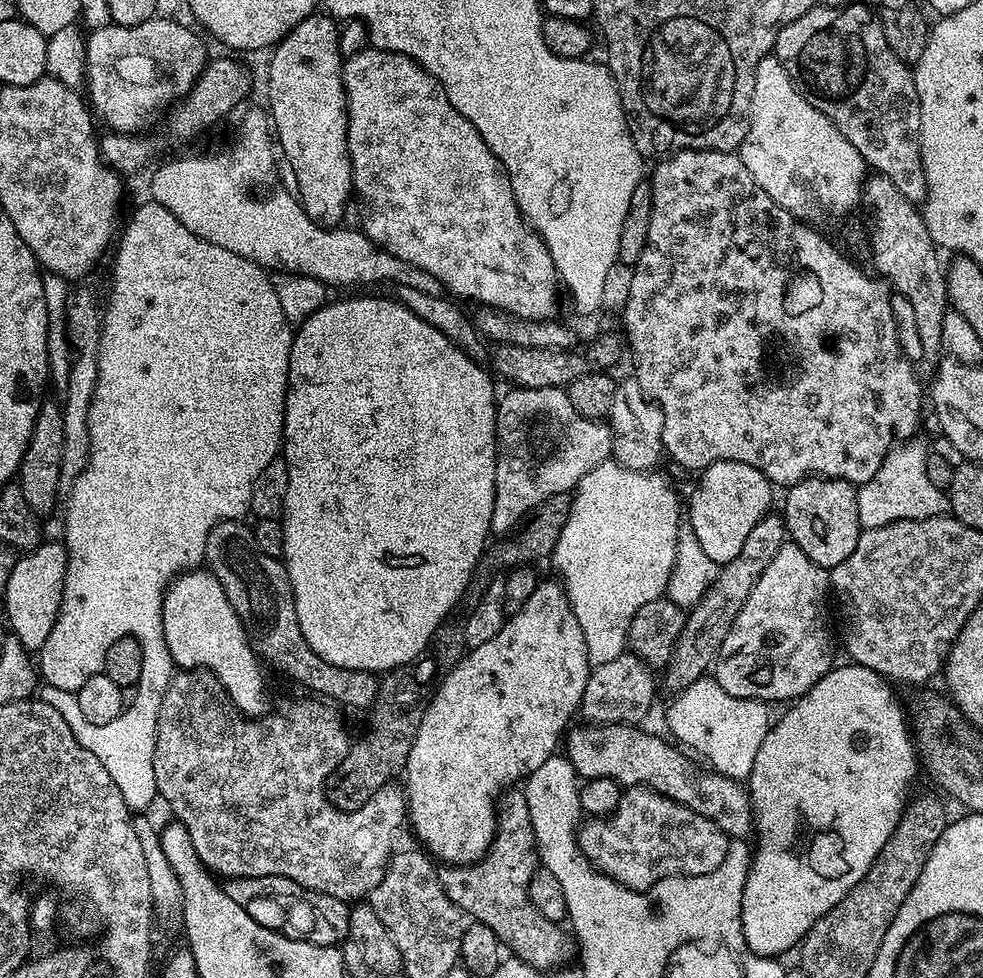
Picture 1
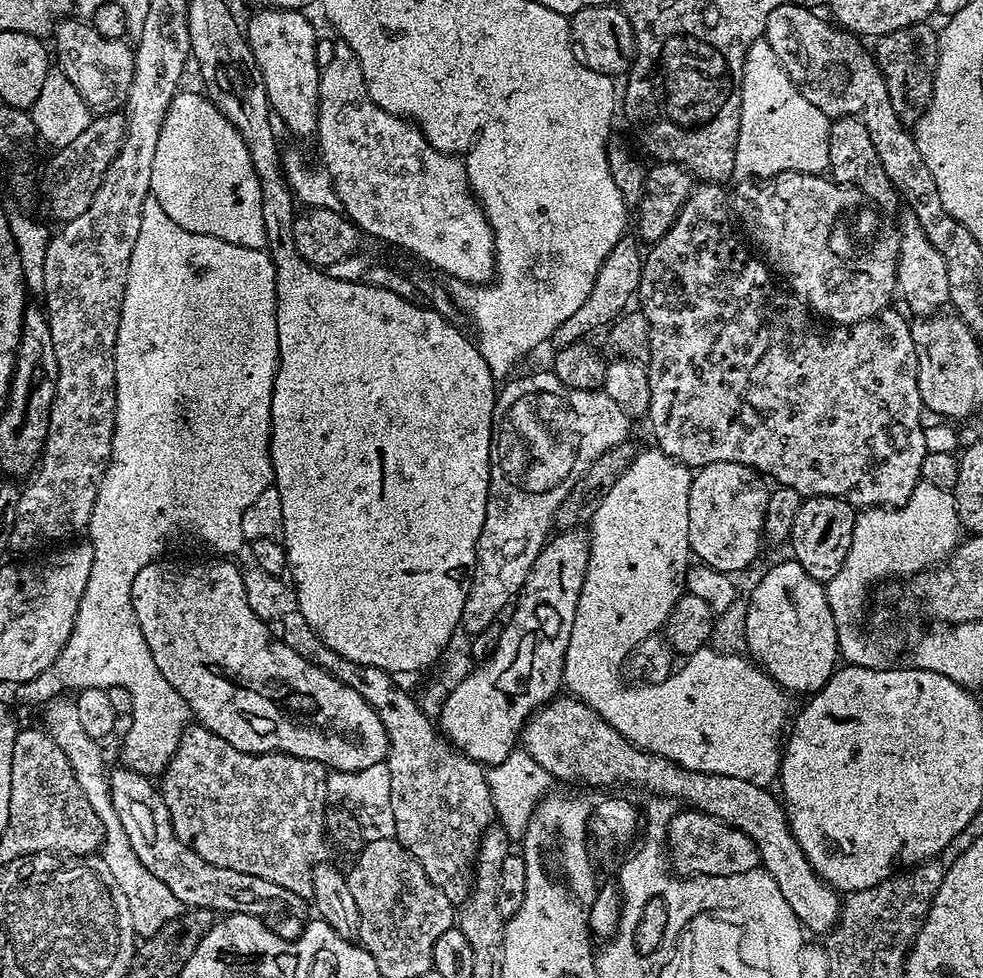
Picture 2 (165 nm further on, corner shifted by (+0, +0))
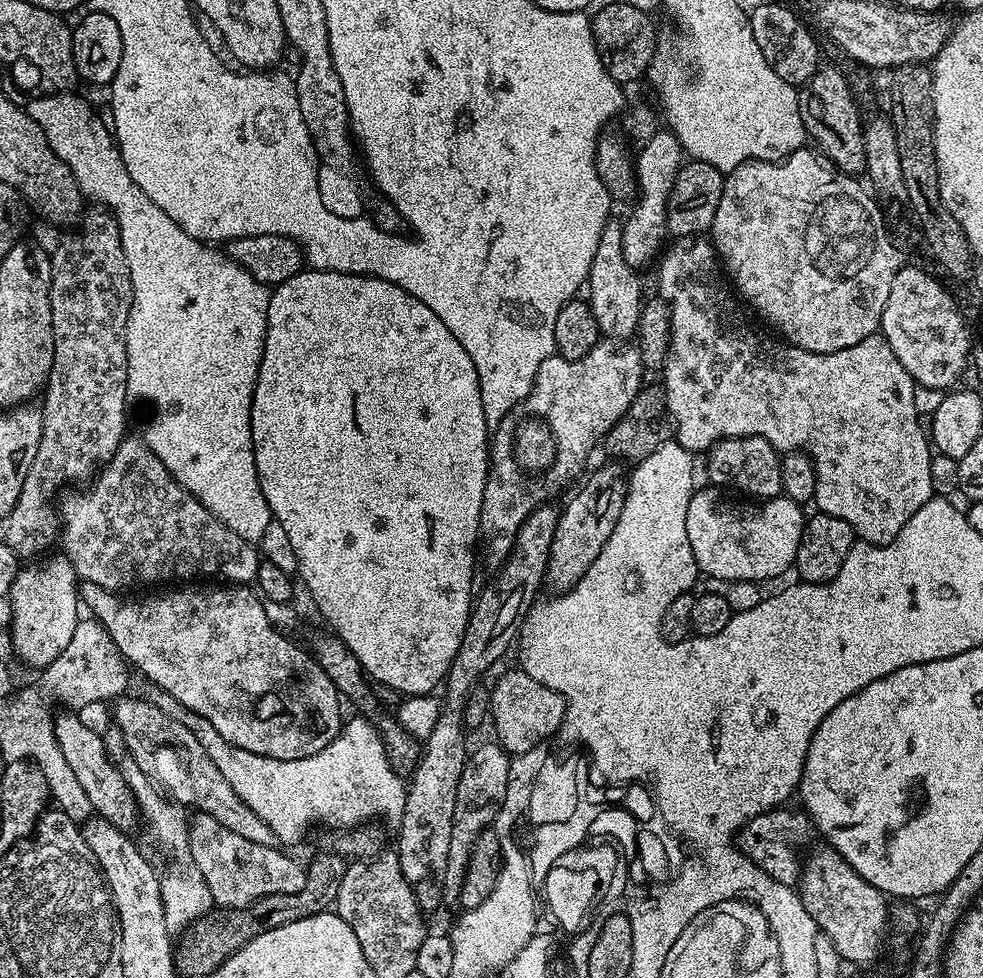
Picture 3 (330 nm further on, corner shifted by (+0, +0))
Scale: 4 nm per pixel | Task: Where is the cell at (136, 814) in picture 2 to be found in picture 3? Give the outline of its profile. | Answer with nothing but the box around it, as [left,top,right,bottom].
[54,710,140,832]

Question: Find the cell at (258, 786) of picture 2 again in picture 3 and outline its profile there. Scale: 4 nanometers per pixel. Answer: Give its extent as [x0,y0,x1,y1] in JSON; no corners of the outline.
[186,815,308,908]

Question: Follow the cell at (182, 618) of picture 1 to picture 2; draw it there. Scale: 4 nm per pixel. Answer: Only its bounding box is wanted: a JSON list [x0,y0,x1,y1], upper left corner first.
[132,558,388,772]

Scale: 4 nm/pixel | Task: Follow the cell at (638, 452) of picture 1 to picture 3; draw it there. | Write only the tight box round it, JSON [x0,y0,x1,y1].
[586,222,646,342]

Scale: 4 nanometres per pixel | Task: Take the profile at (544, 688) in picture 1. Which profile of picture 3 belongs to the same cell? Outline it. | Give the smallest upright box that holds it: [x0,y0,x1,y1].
[546,462,629,590]

